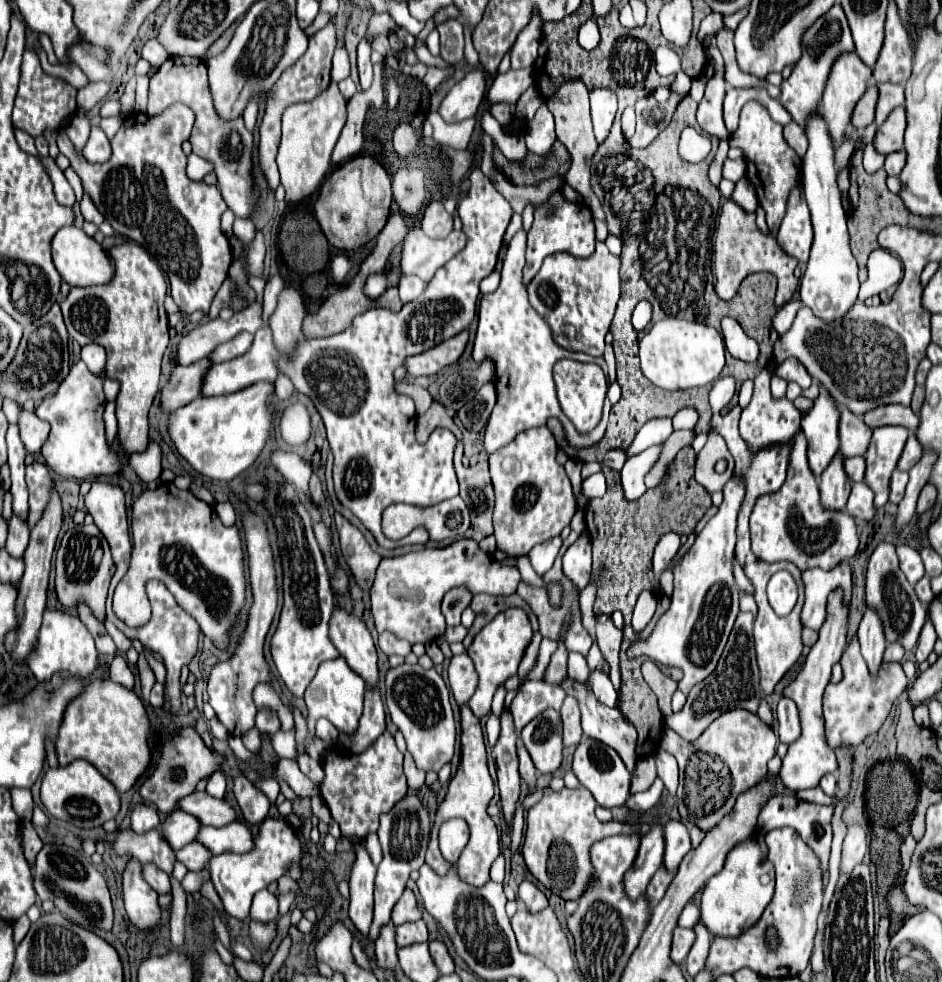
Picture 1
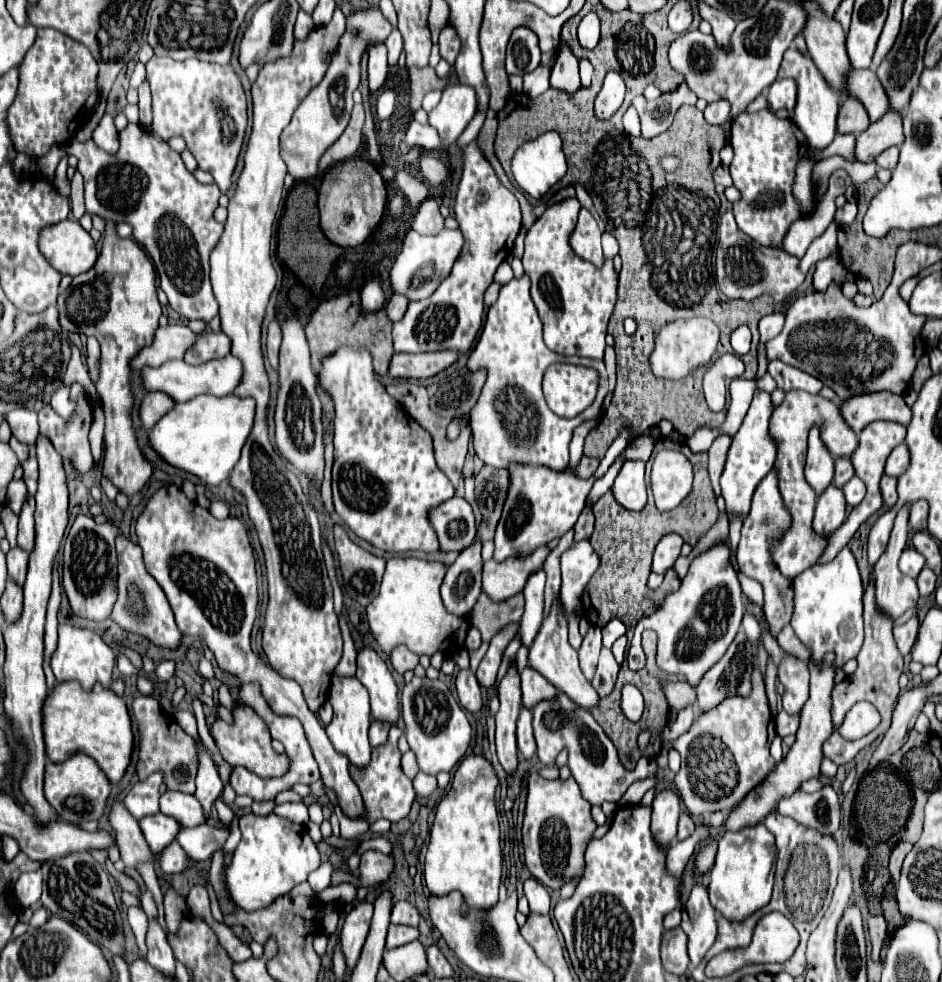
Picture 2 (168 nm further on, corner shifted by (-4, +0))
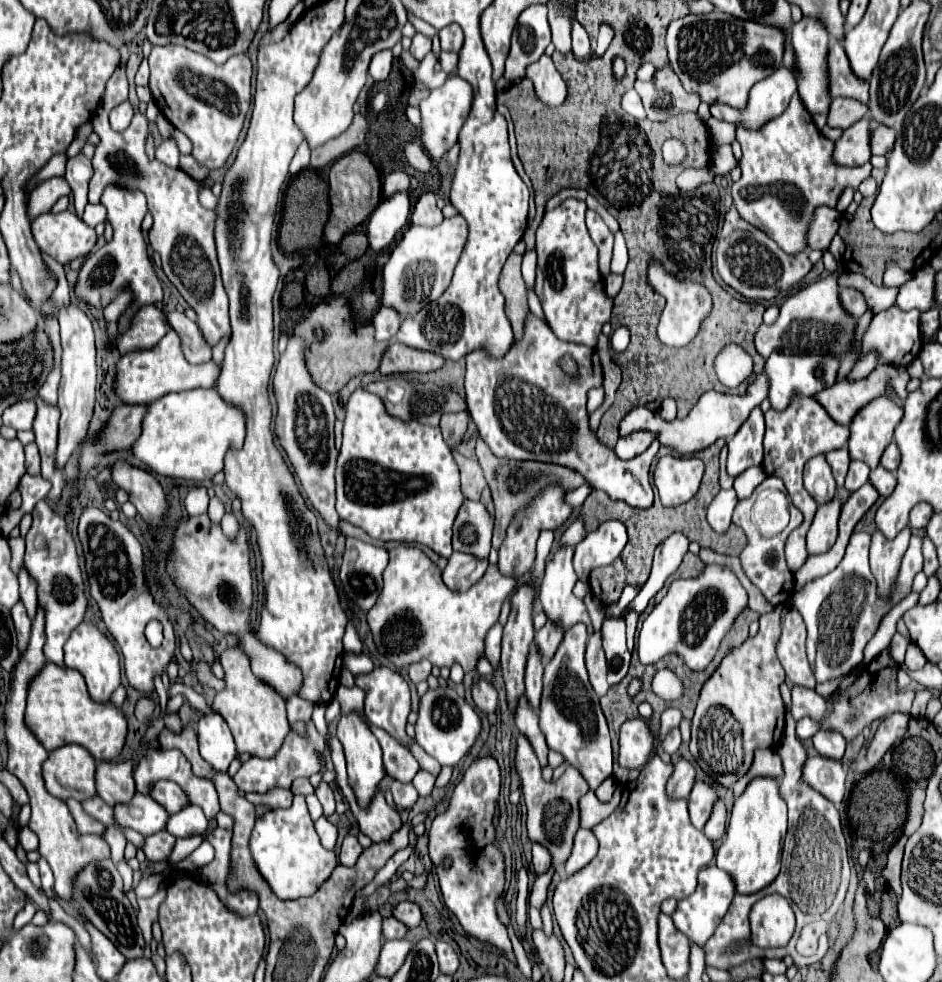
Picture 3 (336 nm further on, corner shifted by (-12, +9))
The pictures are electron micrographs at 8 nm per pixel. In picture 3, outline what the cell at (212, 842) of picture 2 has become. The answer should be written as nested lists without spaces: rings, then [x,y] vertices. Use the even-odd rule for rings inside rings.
[[[196,805],[184,807],[180,813],[170,815],[166,831],[174,837],[192,837],[192,835],[204,835],[208,829],[208,819],[204,817],[204,811]]]

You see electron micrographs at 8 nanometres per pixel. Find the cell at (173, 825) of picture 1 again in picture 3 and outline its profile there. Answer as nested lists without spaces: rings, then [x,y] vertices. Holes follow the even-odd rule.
[[[136,793],[128,805],[114,807],[114,817],[118,825],[130,827],[146,837],[146,835],[154,835],[154,831],[166,829],[166,819],[170,815],[158,801]]]

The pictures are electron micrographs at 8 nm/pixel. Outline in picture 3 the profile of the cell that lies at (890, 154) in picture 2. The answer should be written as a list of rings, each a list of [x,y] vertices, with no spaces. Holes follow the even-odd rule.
[[[878,125],[872,133],[872,153],[874,155],[888,155],[894,149],[894,139],[896,139],[896,131],[890,127],[882,127]]]

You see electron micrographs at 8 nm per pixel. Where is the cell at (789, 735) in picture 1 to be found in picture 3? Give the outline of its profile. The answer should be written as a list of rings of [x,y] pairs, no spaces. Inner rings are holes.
[[[794,609],[788,611],[782,625],[782,635],[778,641],[778,659],[792,685],[800,685],[806,689],[816,687],[814,671],[806,657],[806,627],[802,617]]]

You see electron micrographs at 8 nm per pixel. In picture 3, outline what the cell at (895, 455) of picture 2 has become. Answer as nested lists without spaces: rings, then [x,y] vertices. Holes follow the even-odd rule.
[[[890,443],[882,455],[882,461],[880,465],[888,471],[896,471],[898,469],[898,445],[896,443]]]

